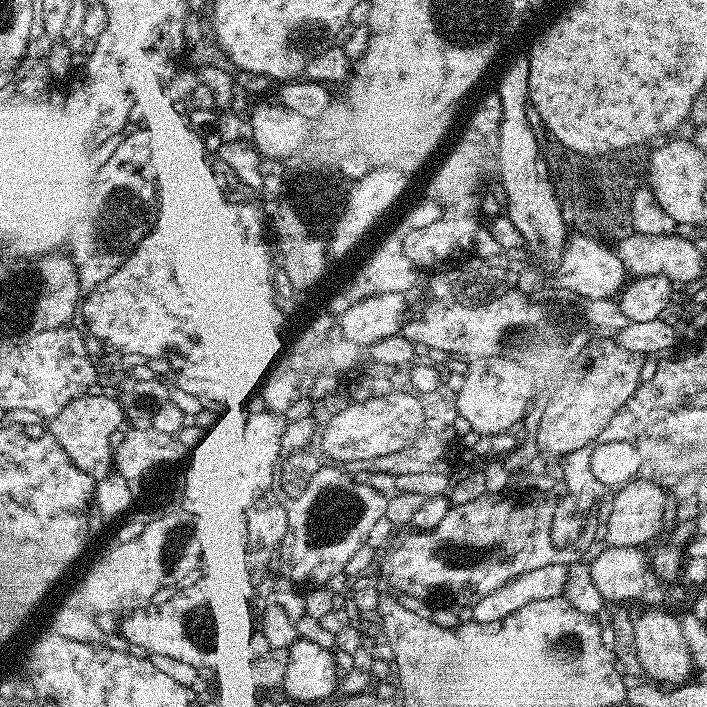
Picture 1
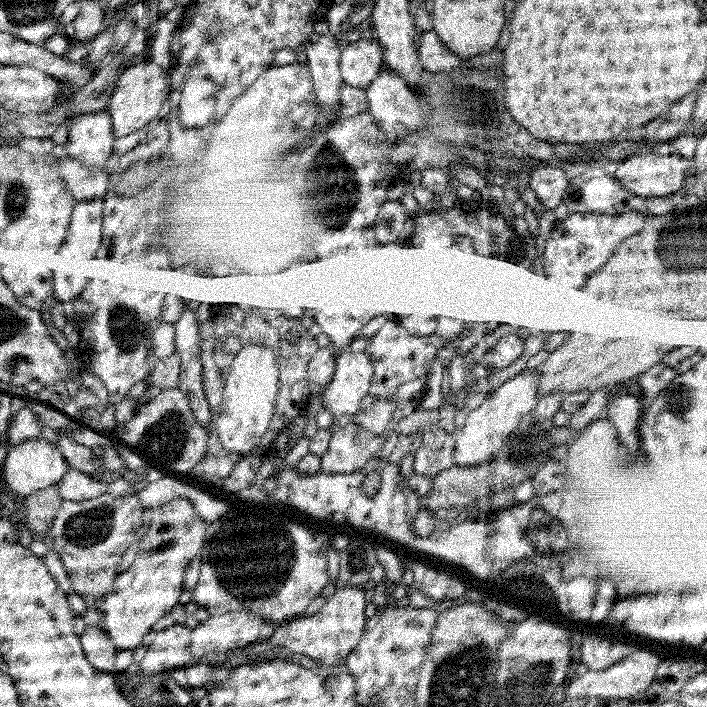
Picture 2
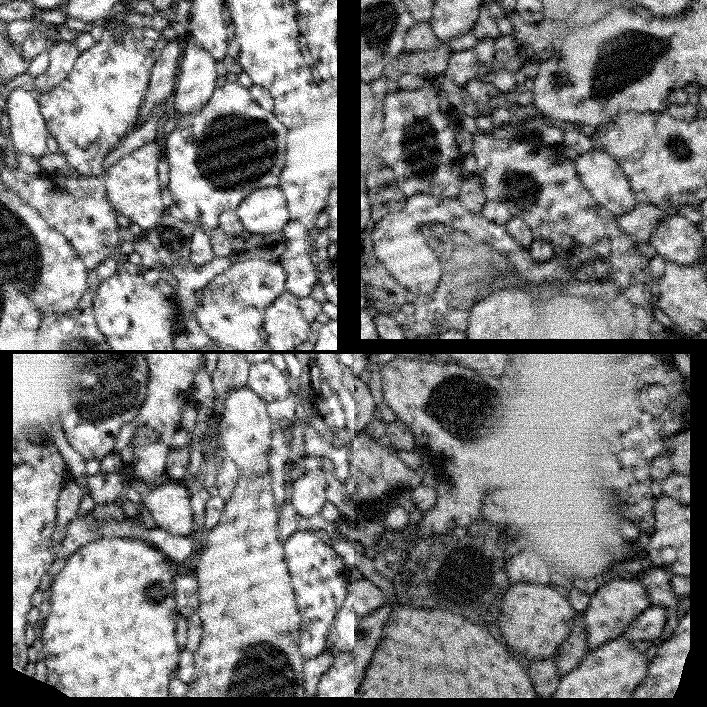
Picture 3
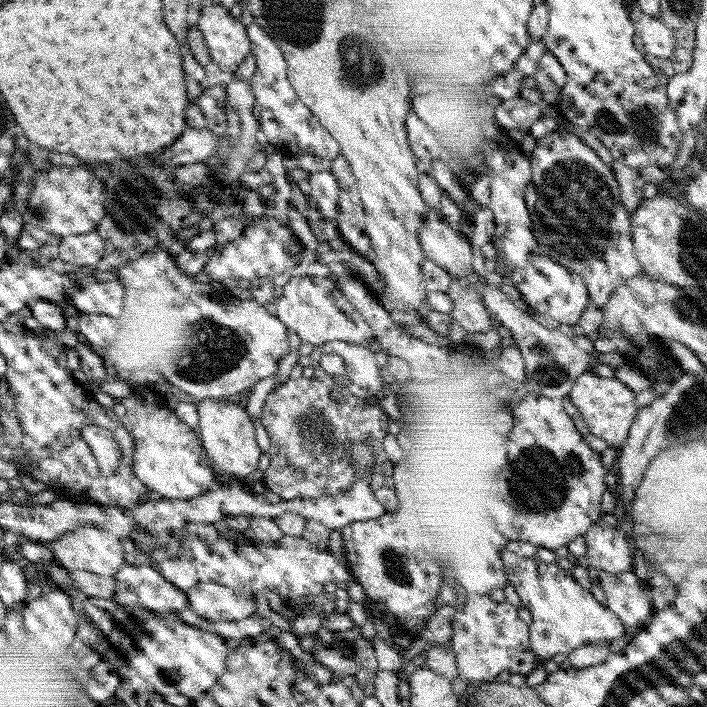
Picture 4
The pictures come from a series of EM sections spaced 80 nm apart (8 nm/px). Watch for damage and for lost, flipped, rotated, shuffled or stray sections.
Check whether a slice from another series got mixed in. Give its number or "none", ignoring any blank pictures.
none

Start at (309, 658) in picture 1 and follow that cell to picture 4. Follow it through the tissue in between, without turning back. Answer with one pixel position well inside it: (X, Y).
(432, 696)

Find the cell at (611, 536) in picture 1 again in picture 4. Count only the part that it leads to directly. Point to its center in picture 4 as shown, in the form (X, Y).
(86, 549)

